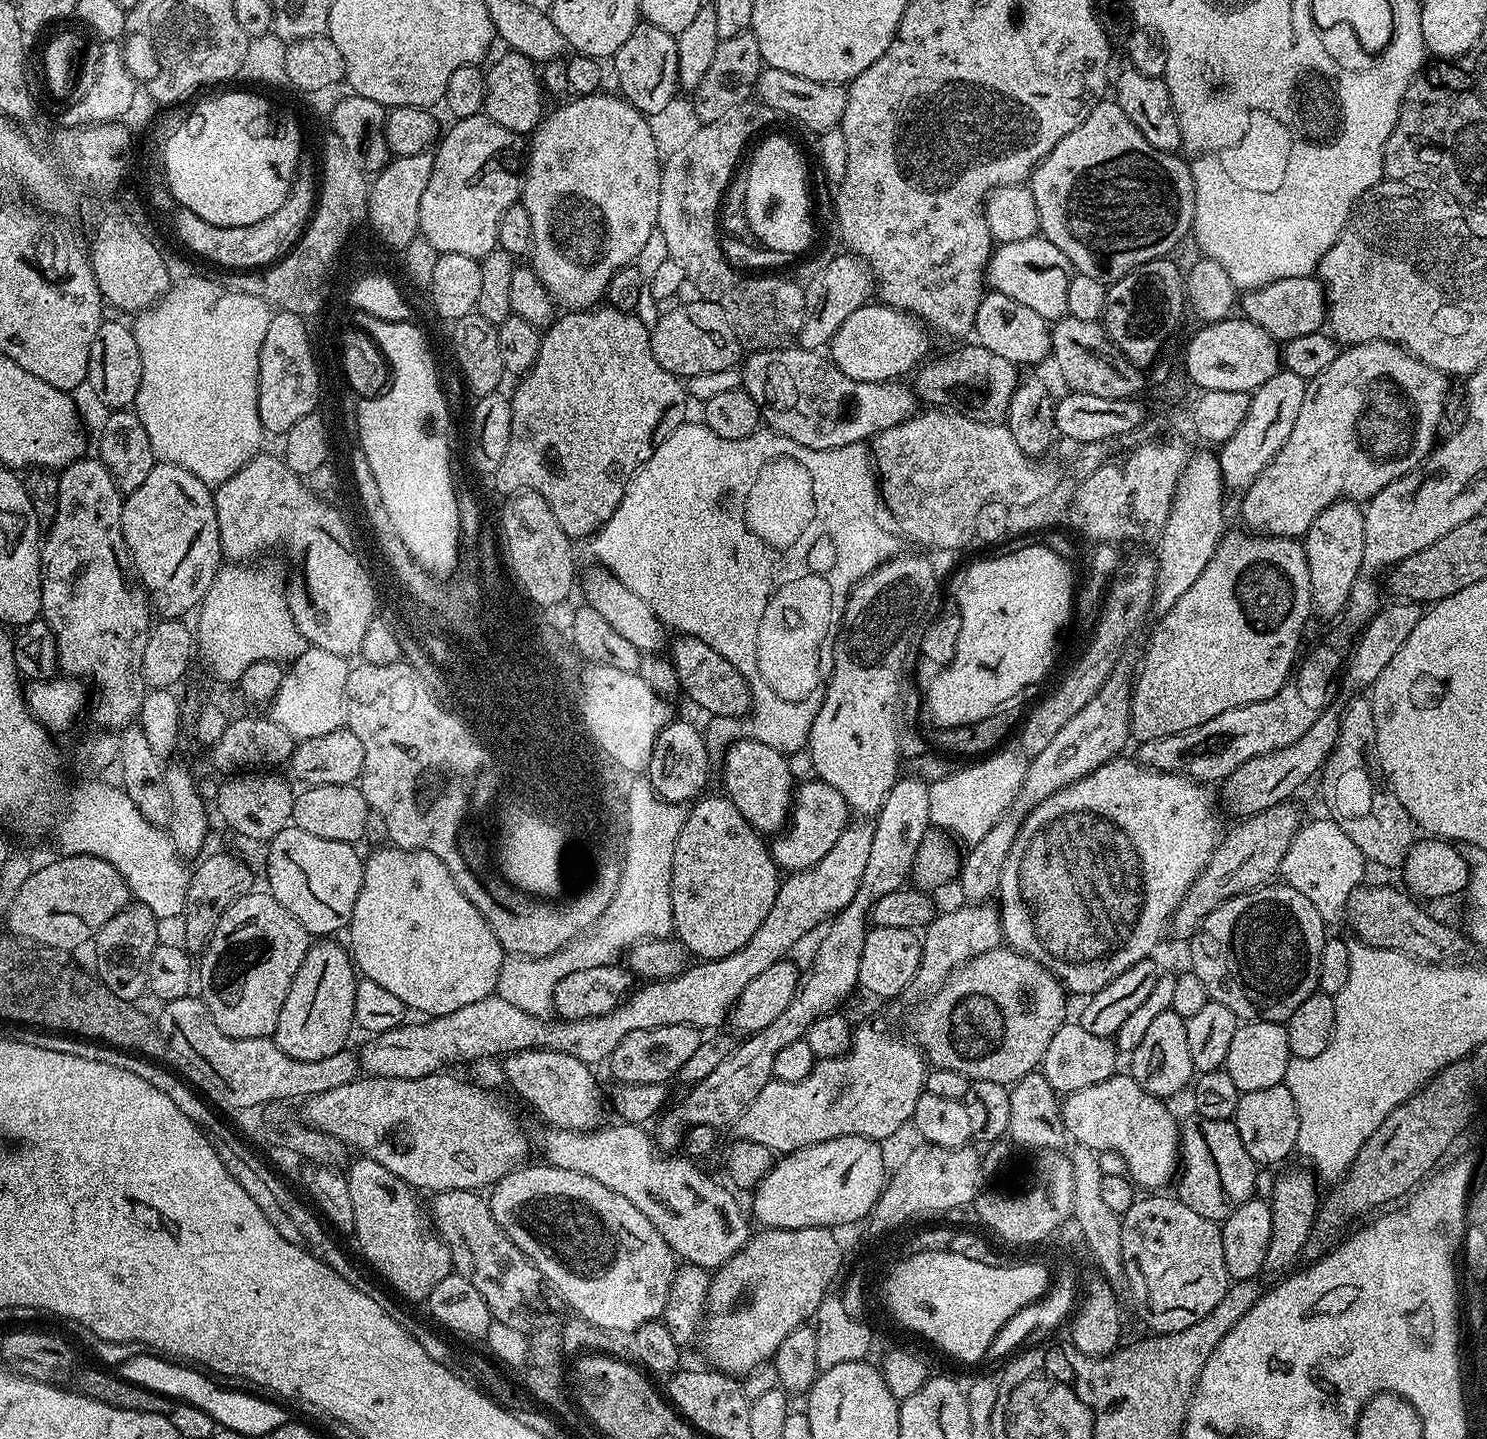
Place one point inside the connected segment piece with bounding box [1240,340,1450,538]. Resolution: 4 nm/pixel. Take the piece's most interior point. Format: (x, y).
(1372, 416)

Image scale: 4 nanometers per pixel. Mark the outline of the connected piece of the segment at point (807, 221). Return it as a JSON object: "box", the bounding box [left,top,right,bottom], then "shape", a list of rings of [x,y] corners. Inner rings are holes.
{"box":[742,136,812,258],"shape":[[[768,136],[754,148],[751,149],[748,177],[742,180],[742,187],[746,190],[749,233],[770,250],[778,250],[785,258],[792,258],[812,244],[812,200],[808,197],[808,172],[804,169],[804,160],[799,150],[784,136]]]}

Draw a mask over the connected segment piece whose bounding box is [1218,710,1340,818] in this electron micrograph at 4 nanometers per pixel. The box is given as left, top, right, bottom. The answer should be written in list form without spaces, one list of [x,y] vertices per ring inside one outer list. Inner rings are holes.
[[[1325,710],[1321,713],[1319,718],[1314,722],[1312,726],[1296,742],[1289,744],[1288,746],[1284,746],[1281,749],[1274,750],[1272,753],[1262,754],[1260,757],[1250,758],[1249,761],[1246,761],[1244,765],[1238,766],[1232,774],[1226,777],[1222,783],[1219,785],[1220,796],[1218,792],[1218,800],[1221,805],[1225,804],[1226,807],[1229,808],[1232,812],[1237,812],[1237,817],[1243,818],[1246,816],[1253,816],[1255,812],[1261,812],[1262,810],[1266,810],[1270,806],[1274,806],[1275,804],[1282,804],[1293,799],[1292,795],[1295,794],[1296,791],[1299,790],[1300,787],[1303,786],[1304,783],[1307,782],[1308,779],[1315,777],[1317,773],[1319,773],[1320,769],[1323,768],[1325,761],[1328,760],[1328,755],[1334,750],[1334,746],[1338,742],[1338,730],[1340,729],[1340,716],[1337,713],[1332,713],[1332,710]]]

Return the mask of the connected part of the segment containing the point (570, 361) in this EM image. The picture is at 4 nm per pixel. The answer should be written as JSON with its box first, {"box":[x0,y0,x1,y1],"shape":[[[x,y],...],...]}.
{"box":[494,306,690,538],"shape":[[[596,306],[591,310],[568,310],[563,314],[565,316],[557,315],[552,325],[541,335],[538,358],[534,366],[519,377],[517,384],[520,385],[510,392],[512,401],[510,446],[506,446],[506,458],[502,458],[502,462],[497,466],[494,479],[498,491],[508,492],[504,494],[516,494],[524,489],[537,492],[550,506],[554,518],[558,518],[558,526],[562,526],[562,530],[569,538],[577,538],[576,536],[588,538],[612,517],[618,502],[622,502],[622,494],[629,478],[636,473],[637,468],[648,461],[657,444],[666,439],[679,424],[685,423],[687,416],[684,415],[688,412],[690,397],[681,377],[670,374],[662,370],[662,366],[658,366],[658,358],[654,358],[652,349],[652,333],[631,311],[611,306]]]}

